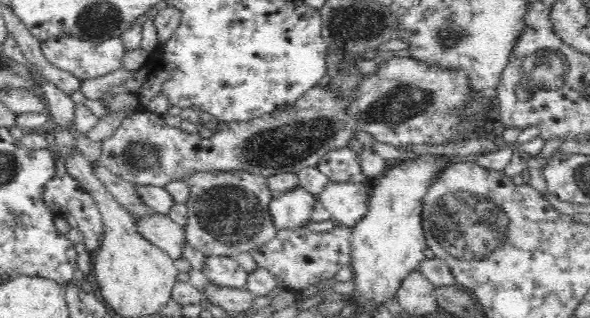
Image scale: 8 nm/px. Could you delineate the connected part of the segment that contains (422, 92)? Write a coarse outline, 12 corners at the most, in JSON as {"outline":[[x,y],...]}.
{"outline":[[388,58],[350,90],[207,139],[138,110],[99,164],[164,187],[195,167],[316,167],[357,132],[439,143],[462,103],[454,72]]}

